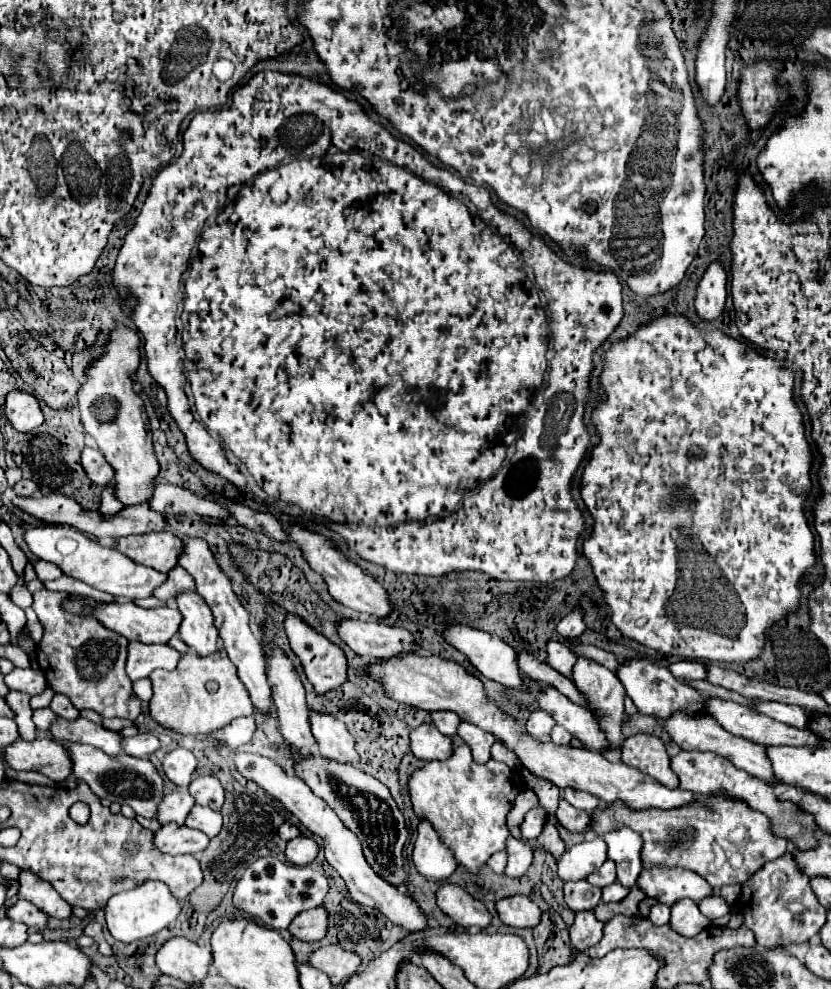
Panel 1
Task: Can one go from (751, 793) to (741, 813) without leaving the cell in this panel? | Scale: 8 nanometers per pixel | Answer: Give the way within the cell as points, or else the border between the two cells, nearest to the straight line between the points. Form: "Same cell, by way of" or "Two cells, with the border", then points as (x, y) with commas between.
Two cells, with the border (696, 795), (719, 793), (723, 789), (729, 796), (744, 800), (751, 808), (767, 816), (771, 832), (775, 836), (786, 838), (790, 842), (790, 846)

